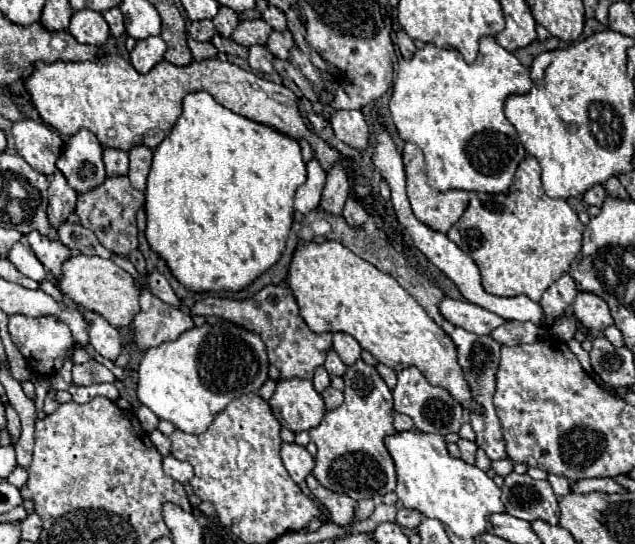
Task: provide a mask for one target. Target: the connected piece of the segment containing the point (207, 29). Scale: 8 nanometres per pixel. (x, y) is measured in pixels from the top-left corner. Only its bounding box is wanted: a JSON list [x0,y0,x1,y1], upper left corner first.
[188,20,214,42]

